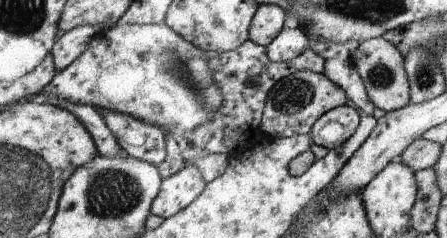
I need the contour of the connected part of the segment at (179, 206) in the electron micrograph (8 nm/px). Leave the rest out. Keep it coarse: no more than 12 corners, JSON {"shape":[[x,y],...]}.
{"shape":[[197,166],[164,179],[152,214],[171,218],[208,182]]}

